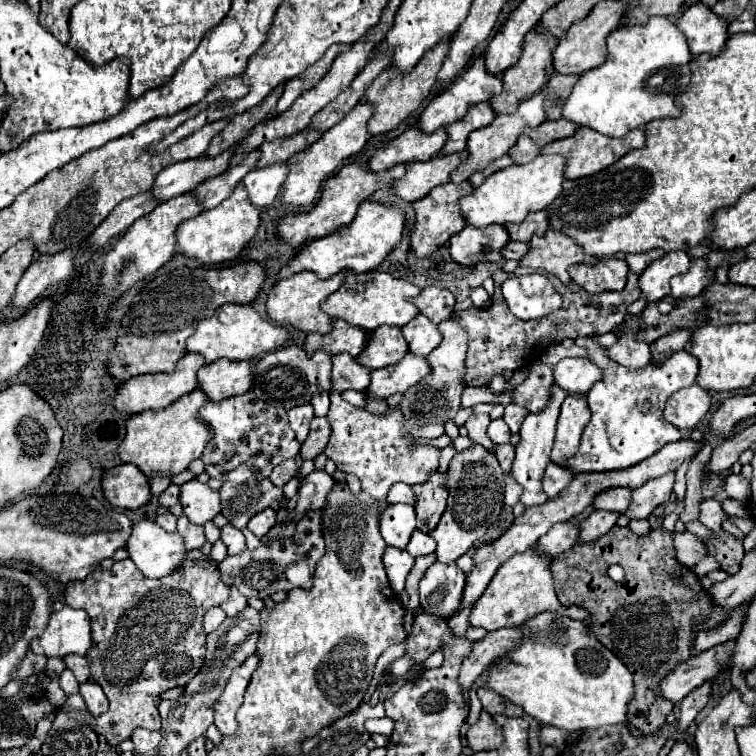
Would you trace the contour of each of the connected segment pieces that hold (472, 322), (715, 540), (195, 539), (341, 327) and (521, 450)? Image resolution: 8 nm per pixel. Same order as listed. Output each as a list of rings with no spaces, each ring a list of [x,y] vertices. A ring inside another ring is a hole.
[[[498,269],[494,275],[496,291],[492,295],[492,305],[488,309],[466,309],[460,313],[460,323],[468,331],[468,355],[466,355],[466,385],[472,387],[484,387],[492,381],[494,375],[502,375],[504,371],[516,371],[520,369],[520,363],[532,363],[540,357],[540,353],[552,345],[562,343],[562,339],[570,337],[588,337],[588,335],[602,335],[608,331],[616,331],[626,319],[628,305],[632,305],[640,297],[638,287],[638,275],[628,275],[628,285],[622,291],[606,291],[606,293],[588,293],[586,289],[578,287],[576,283],[562,285],[558,279],[556,289],[564,295],[564,307],[562,311],[556,311],[556,315],[548,315],[548,319],[538,321],[520,321],[516,319],[506,301],[502,299],[500,285],[504,279],[508,279],[508,273]]]
[[[728,533],[714,535],[710,541],[706,541],[708,551],[714,553],[714,557],[720,561],[722,569],[728,571],[730,575],[740,569],[740,559],[744,557],[744,547],[742,539],[736,539]]]
[[[186,515],[178,517],[178,533],[184,535],[184,541],[188,543],[188,549],[200,549],[206,543],[204,527],[190,523]]]
[[[336,319],[330,333],[326,333],[326,335],[310,333],[310,335],[306,337],[304,349],[306,349],[306,355],[308,355],[308,357],[310,357],[316,349],[324,349],[324,351],[328,351],[330,355],[350,353],[352,357],[358,357],[360,351],[364,349],[364,345],[366,345],[366,337],[368,337],[368,333],[366,333],[364,329],[352,327],[352,325],[346,323],[344,319]]]
[[[554,385],[554,393],[552,393],[552,403],[548,403],[548,407],[534,415],[530,413],[520,429],[520,443],[516,445],[516,457],[512,463],[512,475],[516,479],[516,483],[522,487],[522,495],[520,495],[520,503],[524,507],[534,507],[534,505],[542,505],[548,501],[546,493],[542,491],[542,475],[546,465],[550,463],[550,451],[552,451],[552,443],[554,443],[554,431],[556,431],[556,421],[558,421],[558,413],[560,413],[560,405],[564,401],[566,395],[572,395],[560,387]]]

